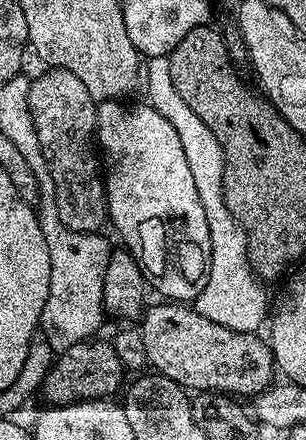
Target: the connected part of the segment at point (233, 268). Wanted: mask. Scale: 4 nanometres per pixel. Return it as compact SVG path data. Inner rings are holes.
M164 56L149 57L144 68L144 88L151 108L154 108L180 134L180 146L184 146L184 158L188 158L188 166L192 170L192 179L196 182L196 194L200 194L200 206L204 206L204 218L208 218L208 234L212 242L212 258L208 286L198 295L196 309L204 318L219 323L229 330L257 333L268 320L268 304L266 308L266 292L263 281L254 275L250 267L250 255L246 249L246 236L242 227L232 218L228 206L224 202L224 158L220 150L220 142L216 142L216 134L200 122L200 118L190 109L188 102L180 98L176 86L172 86L172 70L170 62Z

